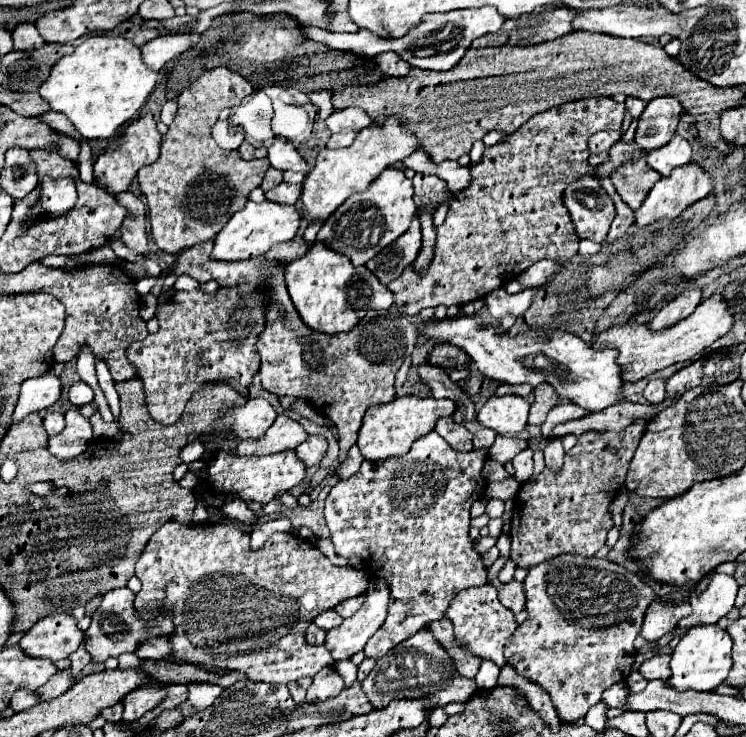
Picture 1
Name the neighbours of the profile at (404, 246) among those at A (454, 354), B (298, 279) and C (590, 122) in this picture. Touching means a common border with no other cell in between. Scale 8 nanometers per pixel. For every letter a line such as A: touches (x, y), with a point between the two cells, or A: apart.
A: apart
B: touches (375, 276)
C: touches (400, 275)

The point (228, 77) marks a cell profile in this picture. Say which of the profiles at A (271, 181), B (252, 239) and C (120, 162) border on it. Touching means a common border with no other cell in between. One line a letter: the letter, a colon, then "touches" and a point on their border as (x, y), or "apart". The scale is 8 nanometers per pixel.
A: touches (263, 175)
B: touches (230, 218)
C: touches (152, 162)

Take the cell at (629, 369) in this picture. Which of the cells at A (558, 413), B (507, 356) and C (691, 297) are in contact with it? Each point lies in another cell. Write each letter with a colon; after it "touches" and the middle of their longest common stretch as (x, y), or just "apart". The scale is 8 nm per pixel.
A: apart
B: touches (616, 359)
C: touches (675, 323)

